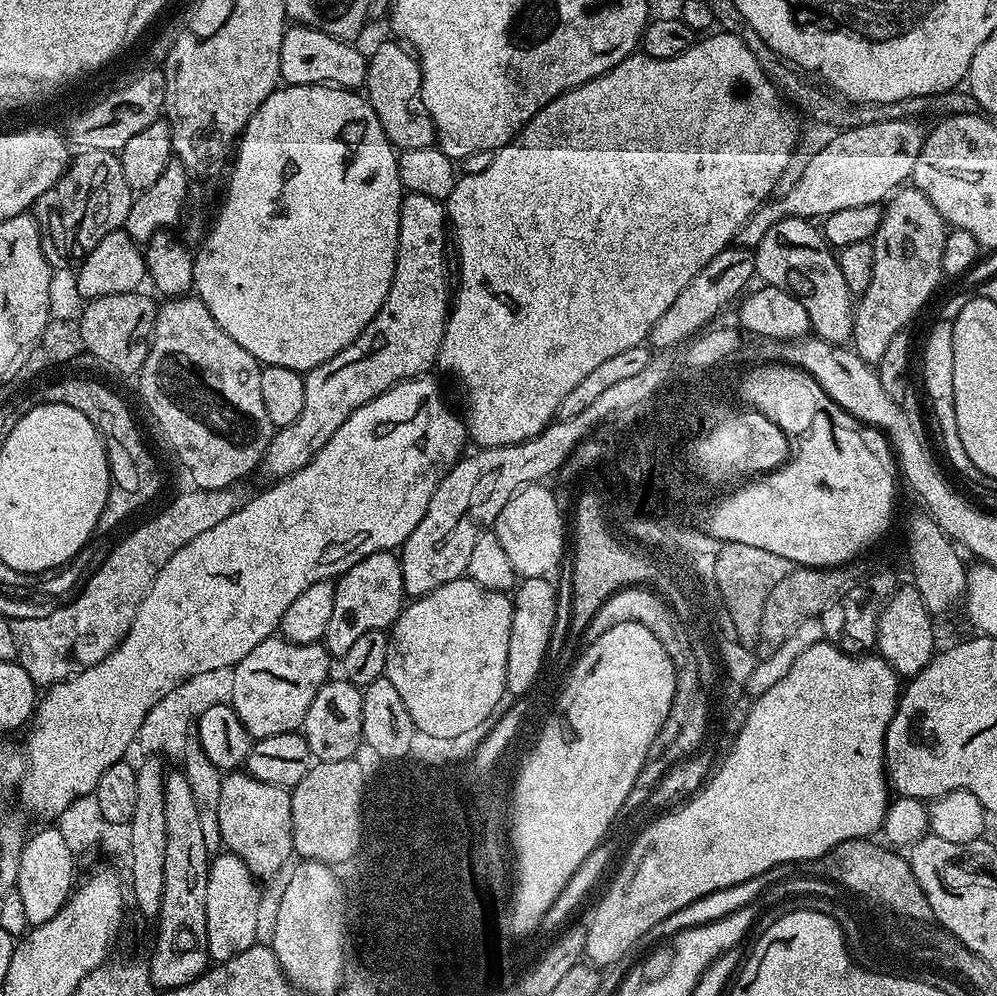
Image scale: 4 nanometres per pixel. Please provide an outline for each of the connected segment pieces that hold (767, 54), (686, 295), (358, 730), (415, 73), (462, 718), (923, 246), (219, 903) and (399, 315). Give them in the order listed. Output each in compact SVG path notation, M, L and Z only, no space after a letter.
M755 39L754 51L758 64L763 73L770 78L770 82L778 88L781 95L791 98L798 104L797 109L809 114L816 122L830 126L838 132L858 126L872 125L874 122L892 122L925 118L928 114L938 114L939 117L956 115L958 113L972 113L978 110L977 102L972 94L966 90L952 89L942 95L919 96L918 98L898 99L890 103L860 103L855 104L845 99L837 92L833 92L826 84L819 82L813 75L802 72L801 65L785 58L766 44L762 39Z
M739 246L723 248L714 258L710 258L710 262L706 262L702 270L698 270L698 274L694 274L690 286L686 286L686 290L682 290L682 294L674 298L674 306L670 306L670 310L666 310L666 314L662 314L658 322L654 322L647 343L656 350L680 348L686 341L705 331L715 321L712 319L736 295L735 300L748 288L747 284L754 280L755 276L756 258L753 249Z
M343 678L329 679L318 690L314 702L310 702L310 710L306 710L302 725L302 735L317 761L342 762L357 755L364 739L363 698L363 691Z
M387 38L367 57L368 73L363 87L368 88L366 99L378 114L378 122L382 122L382 130L392 147L406 150L422 150L436 144L434 122L426 110L420 97L422 78L420 77L420 61L403 43Z
M461 578L454 582L446 582L446 586L438 586L430 594L415 597L401 611L396 623L390 629L388 641L388 653L386 654L386 666L384 676L390 680L391 685L398 690L399 697L406 704L410 717L413 718L413 726L416 730L435 737L453 738L474 726L481 725L484 720L489 719L497 704L498 698L506 690L506 654L510 654L510 626L512 625L512 596L503 592L488 590L478 586L478 582Z
M914 186L892 193L883 205L884 217L870 243L874 250L874 270L870 286L854 304L852 314L852 351L867 364L879 365L886 350L897 343L900 331L920 312L942 281L946 225L934 210L930 198Z
M229 852L219 853L208 867L206 888L207 946L215 963L224 963L251 948L260 924L260 892L257 879L244 862Z
M407 193L400 201L400 225L398 226L398 250L396 251L396 269L390 290L382 302L379 314L362 330L362 334L346 350L342 350L334 358L322 362L322 366L311 368L304 376L306 386L306 403L302 405L302 414L290 426L279 429L273 435L264 451L262 472L268 478L293 476L302 470L334 438L338 426L354 414L366 402L378 398L386 390L390 390L402 380L415 380L425 375L431 364L437 363L444 327L448 325L450 315L450 292L448 296L448 268L444 265L444 224L446 228L446 208L441 201L430 198L426 194Z

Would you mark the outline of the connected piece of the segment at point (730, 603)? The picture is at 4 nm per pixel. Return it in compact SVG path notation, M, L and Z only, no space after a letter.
M725 541L718 557L715 580L721 594L724 594L724 602L734 624L734 638L744 648L755 649L761 643L761 620L765 598L778 582L792 572L794 565L780 554L773 554L770 550L759 549L758 546L742 542Z

